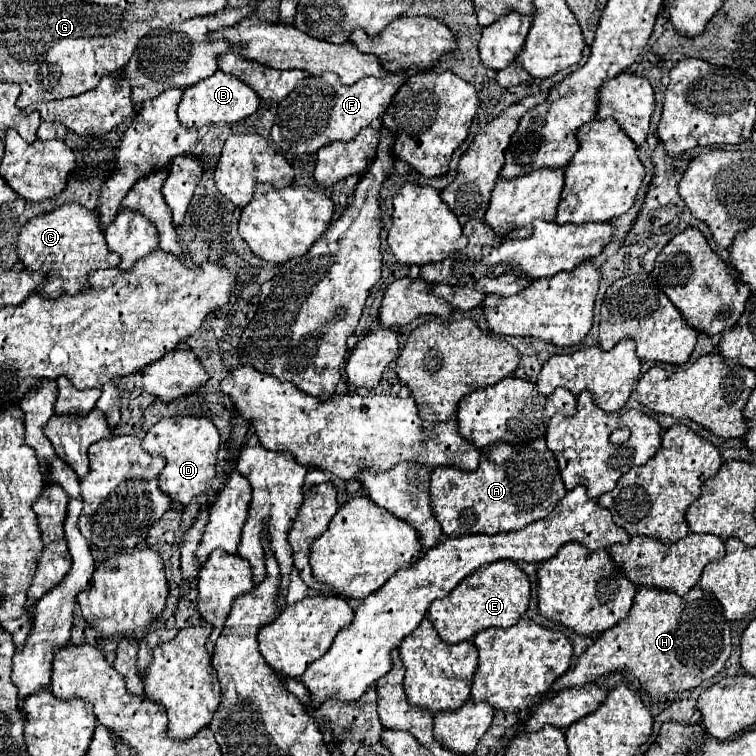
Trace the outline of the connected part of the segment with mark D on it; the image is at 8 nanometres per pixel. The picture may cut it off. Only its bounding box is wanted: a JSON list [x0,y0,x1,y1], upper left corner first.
[143,417,221,505]

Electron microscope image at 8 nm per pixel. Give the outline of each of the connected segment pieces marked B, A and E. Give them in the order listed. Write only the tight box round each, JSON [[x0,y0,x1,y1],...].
[[179,71,261,127],[431,439,567,537],[429,561,531,643]]

